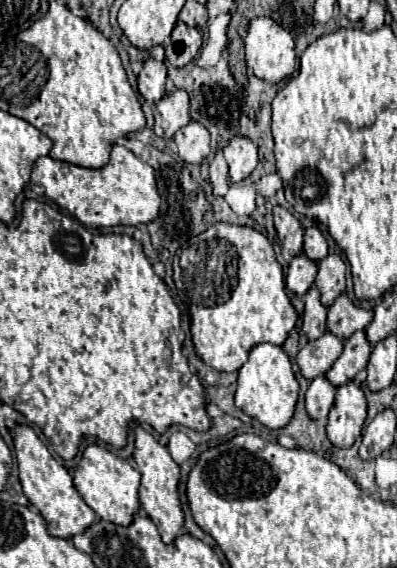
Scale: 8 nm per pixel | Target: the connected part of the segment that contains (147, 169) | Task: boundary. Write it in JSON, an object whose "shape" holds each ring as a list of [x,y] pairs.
{"shape":[[[124,145],[114,147],[110,153],[110,163],[102,171],[90,171],[84,167],[74,167],[70,163],[58,163],[52,157],[38,159],[30,175],[30,183],[44,189],[44,195],[56,205],[74,215],[88,229],[116,227],[116,225],[148,225],[158,219],[160,213],[160,193],[156,187],[154,169],[140,161]]]}

